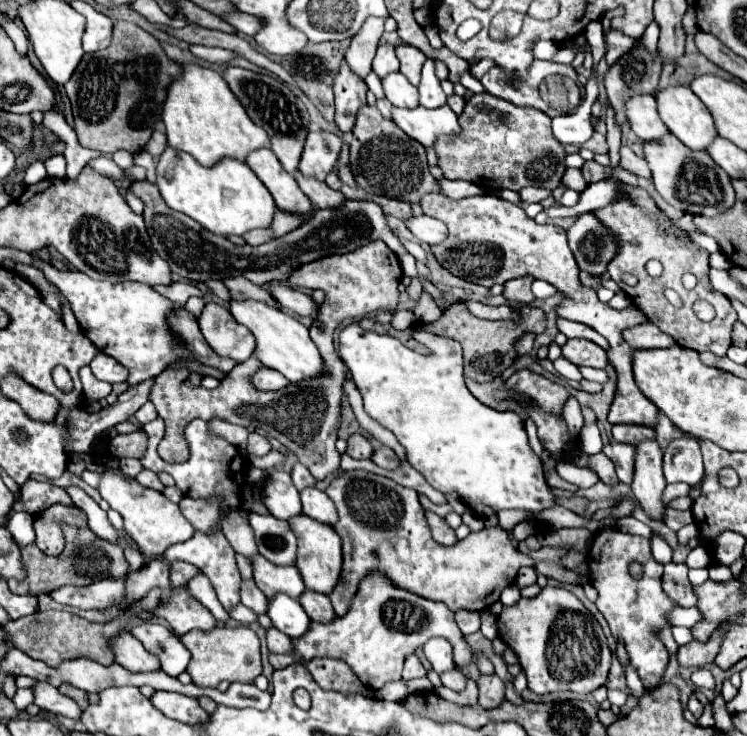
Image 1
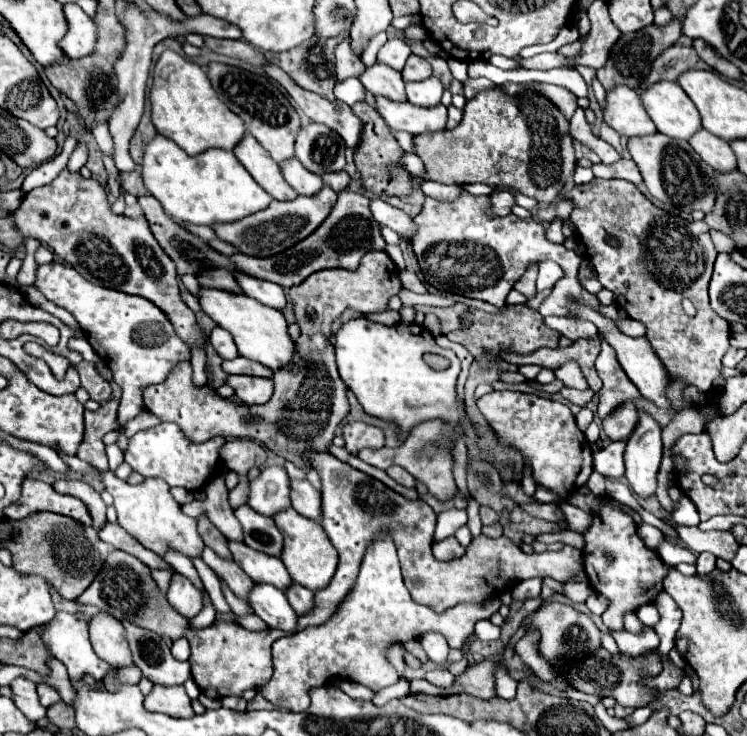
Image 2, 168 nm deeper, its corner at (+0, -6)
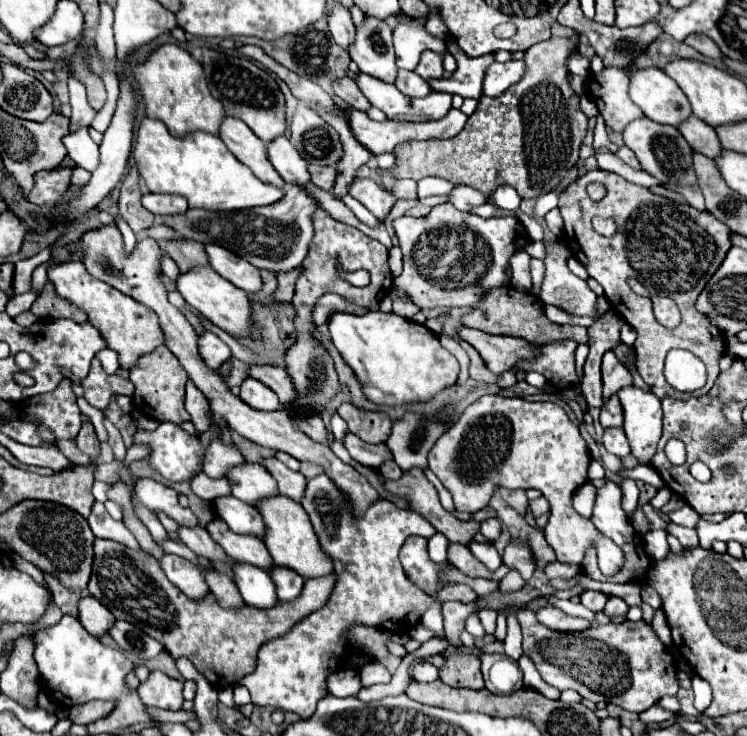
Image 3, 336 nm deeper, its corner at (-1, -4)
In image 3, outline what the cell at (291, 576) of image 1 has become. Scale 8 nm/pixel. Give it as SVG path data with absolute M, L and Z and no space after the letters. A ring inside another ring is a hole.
M215 518L207 524L207 532L227 552L227 556L231 556L235 562L245 562L245 564L257 566L265 572L271 572L271 568L275 566L271 554L267 552L267 546L263 544L263 540L243 536L243 534L235 534L219 518Z

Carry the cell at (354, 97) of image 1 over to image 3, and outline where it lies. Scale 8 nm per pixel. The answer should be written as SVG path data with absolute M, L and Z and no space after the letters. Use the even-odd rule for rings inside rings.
M333 4L333 12L329 14L327 22L329 22L329 30L331 30L333 40L335 40L343 50L349 50L351 44L355 42L355 24L353 24L353 20L351 20L349 10L345 10L345 8L339 6L339 4Z

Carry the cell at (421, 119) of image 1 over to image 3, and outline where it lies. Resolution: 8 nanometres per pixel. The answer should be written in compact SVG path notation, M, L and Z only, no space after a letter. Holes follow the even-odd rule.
M359 74L357 84L365 98L379 110L387 114L389 120L423 122L441 120L451 110L451 94L435 92L427 98L407 98L393 84L379 82L367 74Z

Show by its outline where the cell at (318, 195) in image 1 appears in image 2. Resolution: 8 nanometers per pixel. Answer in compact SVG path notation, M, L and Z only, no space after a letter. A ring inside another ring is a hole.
M290 158L290 160L284 160L280 164L280 170L282 170L282 176L284 180L302 196L312 196L316 194L324 184L322 184L322 178L318 174L312 174L310 170L306 170L298 158Z

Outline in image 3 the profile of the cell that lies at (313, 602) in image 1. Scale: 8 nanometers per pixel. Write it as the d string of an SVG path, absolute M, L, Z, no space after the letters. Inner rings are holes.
M275 566L275 570L271 570L271 578L277 586L277 596L281 602L293 602L295 598L299 598L305 584L305 580L297 572L285 566Z

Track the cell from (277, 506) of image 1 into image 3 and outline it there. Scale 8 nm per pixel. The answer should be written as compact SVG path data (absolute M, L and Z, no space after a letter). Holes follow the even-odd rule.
M243 464L229 470L227 478L231 480L231 492L245 504L255 506L263 498L277 496L277 484L273 474L261 464Z

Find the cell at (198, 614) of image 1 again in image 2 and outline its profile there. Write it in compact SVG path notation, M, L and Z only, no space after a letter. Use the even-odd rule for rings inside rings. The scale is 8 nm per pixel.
M176 572L172 574L172 580L170 580L168 600L186 618L194 618L202 610L202 592L194 588L194 584L186 580L186 576Z

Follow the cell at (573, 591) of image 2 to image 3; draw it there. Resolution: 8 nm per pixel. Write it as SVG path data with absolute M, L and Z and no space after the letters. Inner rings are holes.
M585 590L581 596L581 604L593 612L601 612L605 602L607 602L607 596L601 594L601 592L593 592L593 590Z

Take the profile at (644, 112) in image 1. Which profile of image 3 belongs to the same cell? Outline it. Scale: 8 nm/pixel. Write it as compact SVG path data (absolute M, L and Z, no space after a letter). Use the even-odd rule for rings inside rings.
M605 68L599 76L591 74L587 92L603 114L605 124L615 132L623 132L629 122L645 116L629 98L629 76L625 70Z

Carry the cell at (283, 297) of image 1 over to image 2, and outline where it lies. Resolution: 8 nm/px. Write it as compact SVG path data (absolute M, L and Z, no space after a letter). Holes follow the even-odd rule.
M232 272L238 286L242 288L242 292L270 308L284 308L284 292L282 286L274 284L274 282L266 282L266 280L258 280L246 272Z

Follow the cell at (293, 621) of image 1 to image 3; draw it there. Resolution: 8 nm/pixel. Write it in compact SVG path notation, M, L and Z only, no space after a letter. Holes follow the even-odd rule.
M235 564L235 584L245 600L245 604L255 606L259 610L271 610L277 606L277 590L271 576L255 566Z

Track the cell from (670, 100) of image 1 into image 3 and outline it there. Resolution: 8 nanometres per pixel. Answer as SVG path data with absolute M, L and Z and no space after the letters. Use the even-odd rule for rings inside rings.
M659 68L629 72L629 96L653 122L679 128L691 116L687 96Z

